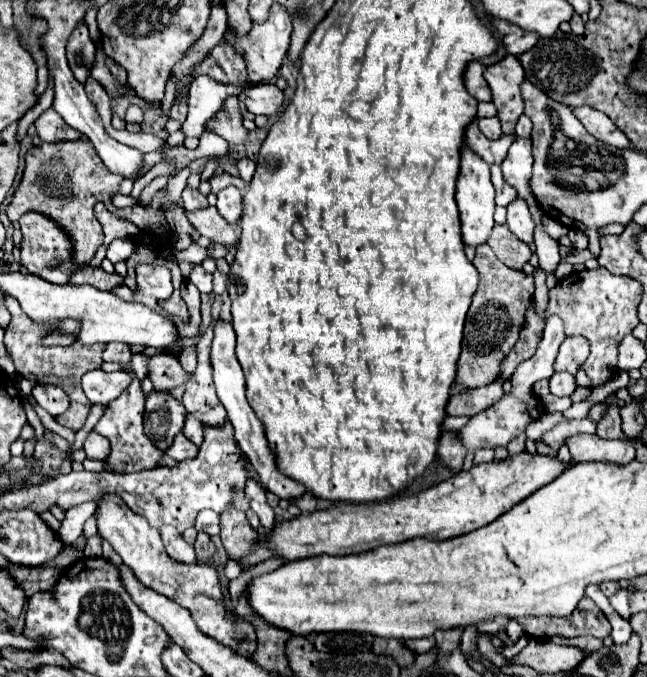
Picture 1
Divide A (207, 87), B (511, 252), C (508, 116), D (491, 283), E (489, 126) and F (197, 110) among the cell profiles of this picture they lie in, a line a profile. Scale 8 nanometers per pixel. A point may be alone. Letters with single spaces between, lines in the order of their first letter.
A F
B
C
D
E

